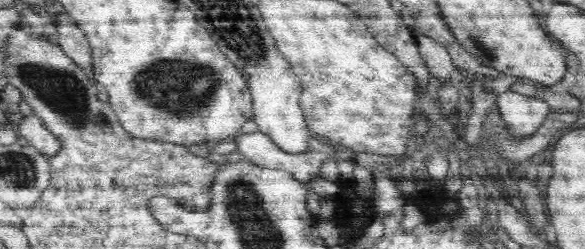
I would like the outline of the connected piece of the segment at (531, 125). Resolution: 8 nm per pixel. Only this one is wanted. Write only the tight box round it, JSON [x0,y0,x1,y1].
[494,90,552,142]

